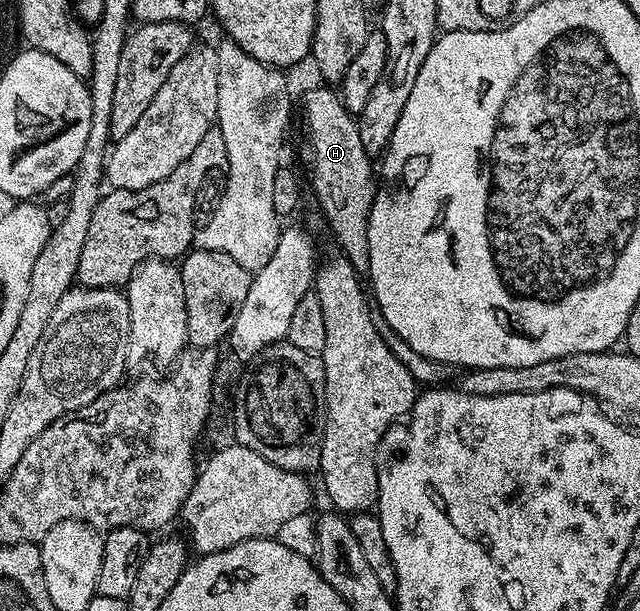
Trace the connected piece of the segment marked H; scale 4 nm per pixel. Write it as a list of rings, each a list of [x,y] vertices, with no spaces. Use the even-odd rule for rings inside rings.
[[[319,84],[316,90],[311,90],[303,98],[303,122],[307,125],[307,158],[311,161],[311,182],[315,185],[315,194],[319,197],[319,206],[323,209],[324,214],[327,216],[327,224],[335,233],[336,238],[339,240],[340,246],[343,248],[341,251],[342,257],[353,264],[353,268],[360,276],[370,275],[369,270],[369,212],[373,208],[373,200],[375,199],[375,192],[377,189],[377,174],[371,171],[371,162],[373,162],[372,155],[365,152],[365,144],[361,144],[361,132],[359,131],[359,124],[356,115],[350,114],[345,108],[342,97],[338,93],[335,94],[334,89],[328,88],[326,85]]]

